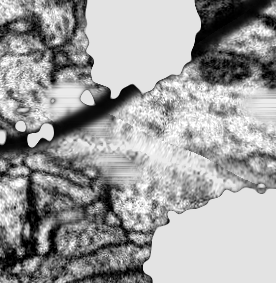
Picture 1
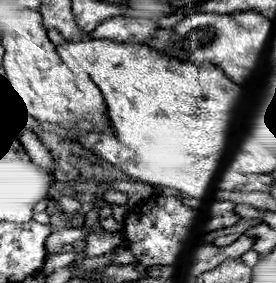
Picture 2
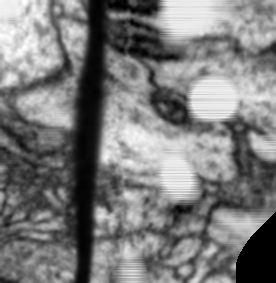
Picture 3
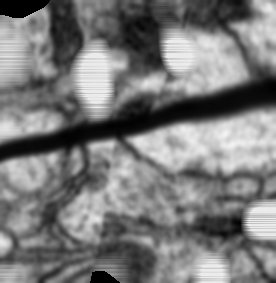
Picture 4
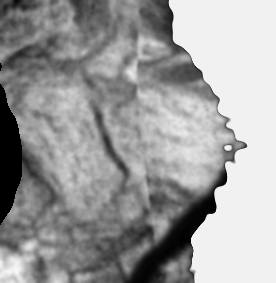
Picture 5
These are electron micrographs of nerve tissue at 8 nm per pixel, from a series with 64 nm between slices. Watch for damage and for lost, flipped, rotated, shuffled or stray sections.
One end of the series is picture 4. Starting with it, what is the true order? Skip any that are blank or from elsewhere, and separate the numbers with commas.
4, 5, 1, 2, 3

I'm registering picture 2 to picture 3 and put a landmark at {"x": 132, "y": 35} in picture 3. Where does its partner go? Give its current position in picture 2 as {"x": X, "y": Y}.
{"x": 195, "y": 31}

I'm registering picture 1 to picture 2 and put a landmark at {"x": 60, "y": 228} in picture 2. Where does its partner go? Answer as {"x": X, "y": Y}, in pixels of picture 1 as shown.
{"x": 42, "y": 179}

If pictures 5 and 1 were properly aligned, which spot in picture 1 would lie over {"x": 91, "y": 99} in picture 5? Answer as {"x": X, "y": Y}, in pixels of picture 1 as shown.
{"x": 55, "y": 79}

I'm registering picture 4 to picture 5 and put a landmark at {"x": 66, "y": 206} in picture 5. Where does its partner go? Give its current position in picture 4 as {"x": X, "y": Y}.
{"x": 9, "y": 180}

